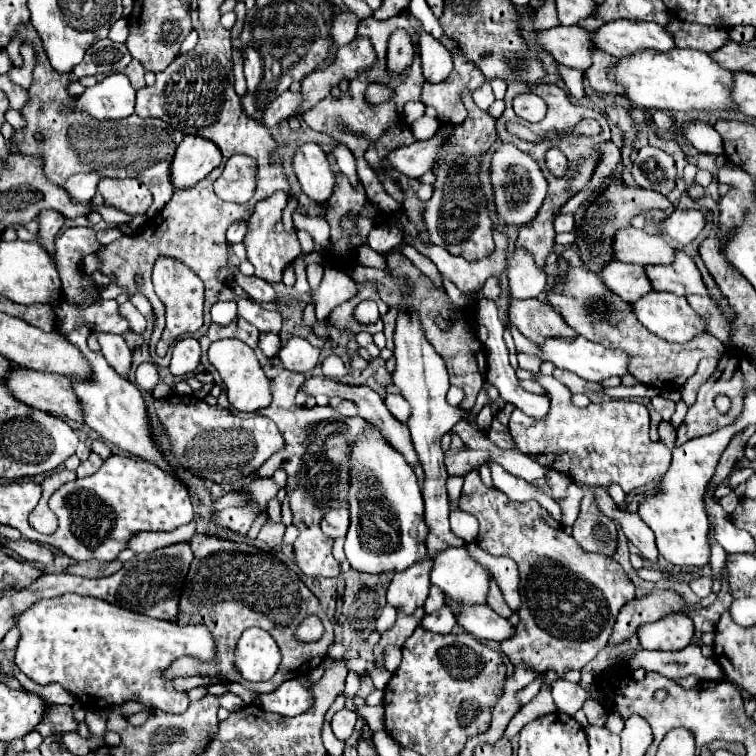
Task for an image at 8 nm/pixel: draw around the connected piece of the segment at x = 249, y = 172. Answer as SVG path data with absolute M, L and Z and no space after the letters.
M233 156L219 180L215 182L215 194L229 202L247 202L255 192L257 164L249 156Z

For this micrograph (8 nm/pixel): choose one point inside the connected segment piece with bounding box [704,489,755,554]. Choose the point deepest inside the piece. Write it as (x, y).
(735, 542)

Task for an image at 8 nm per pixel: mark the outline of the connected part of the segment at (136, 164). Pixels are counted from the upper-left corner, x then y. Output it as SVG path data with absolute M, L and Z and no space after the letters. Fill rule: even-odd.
M23 22L23 26L19 26L15 38L7 46L7 52L17 68L23 64L19 54L21 42L33 44L39 54L37 66L33 70L33 84L29 88L31 102L21 110L27 120L27 128L25 132L17 132L17 144L21 154L43 156L47 178L59 186L63 186L69 176L79 172L99 172L107 178L135 178L151 190L153 204L147 210L147 216L155 218L171 200L173 184L169 178L169 166L179 142L183 140L183 134L173 130L171 126L167 126L167 122L159 118L139 118L137 114L131 114L129 118L119 122L97 122L97 118L91 118L89 114L71 108L77 96L71 96L67 92L67 86L71 82L69 74L59 74L47 62L41 38L31 22ZM63 108L69 108L69 112L63 114ZM37 132L43 132L43 142L35 140Z

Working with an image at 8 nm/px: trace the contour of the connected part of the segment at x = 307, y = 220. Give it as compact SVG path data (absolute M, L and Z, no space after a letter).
M293 210L293 220L295 220L295 228L297 230L307 230L313 240L315 240L315 252L323 254L327 252L327 246L329 246L329 224L325 218L311 218L307 214L299 214L297 210Z

